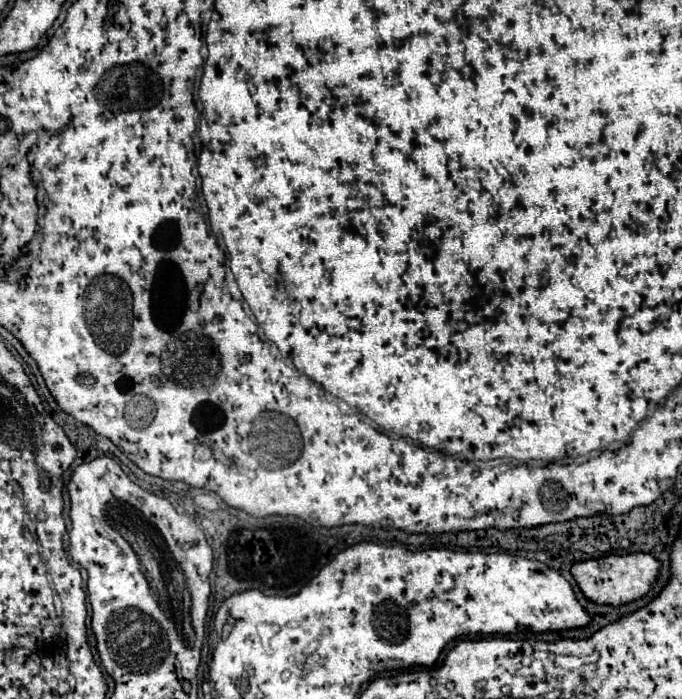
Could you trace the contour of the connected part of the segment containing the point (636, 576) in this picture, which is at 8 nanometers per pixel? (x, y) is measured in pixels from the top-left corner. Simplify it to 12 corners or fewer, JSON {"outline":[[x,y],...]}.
{"outline":[[628,553],[574,563],[588,601],[624,605],[658,577],[652,555]]}

